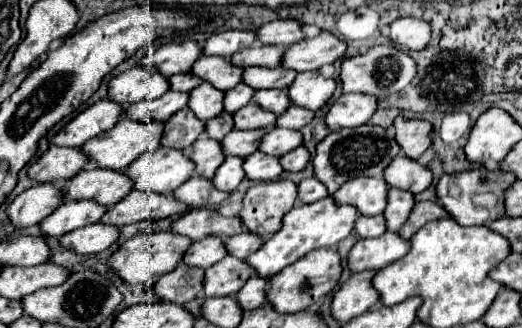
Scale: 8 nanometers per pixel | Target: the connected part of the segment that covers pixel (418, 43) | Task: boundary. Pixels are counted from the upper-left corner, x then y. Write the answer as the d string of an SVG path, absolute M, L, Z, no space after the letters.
M400 18L390 24L390 40L404 50L424 50L432 38L432 26L418 18Z

